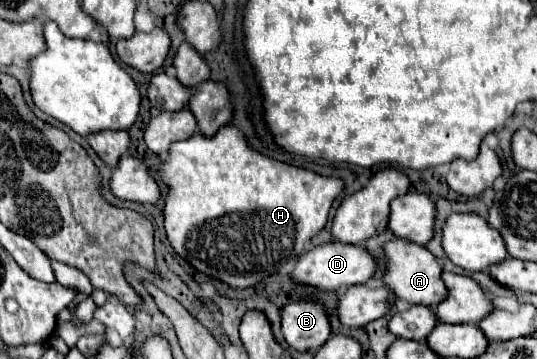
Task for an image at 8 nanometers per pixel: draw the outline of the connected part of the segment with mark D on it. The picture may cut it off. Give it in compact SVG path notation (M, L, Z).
M330 241L324 245L318 245L304 253L298 259L298 265L292 271L292 277L298 283L306 283L312 287L318 287L322 291L338 291L340 287L348 285L358 285L366 283L378 269L378 261L370 255L370 251L362 245L350 245L350 243L340 243L340 241Z

